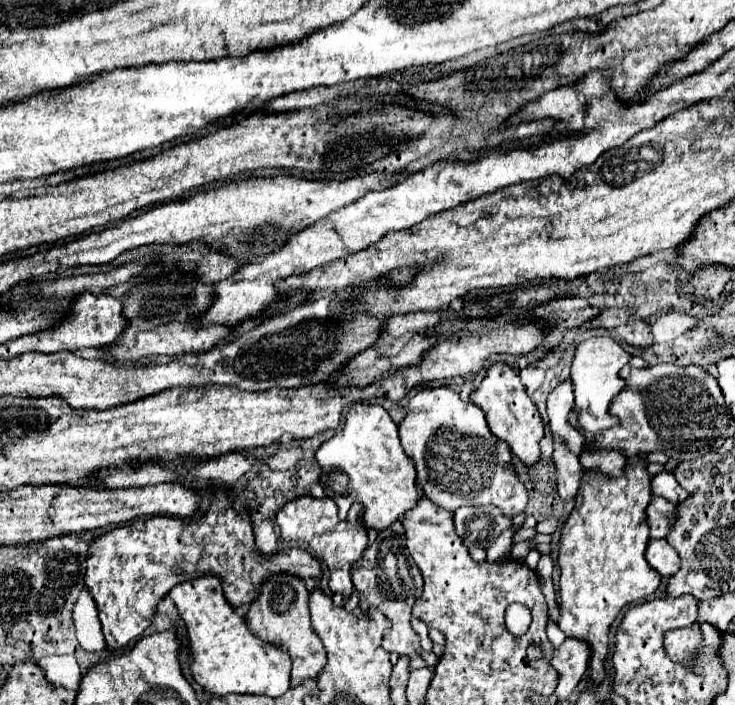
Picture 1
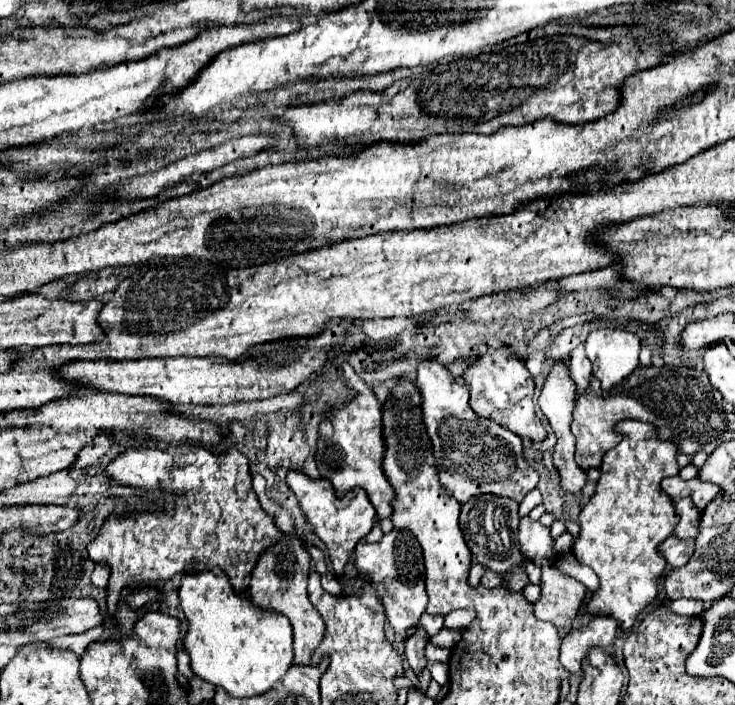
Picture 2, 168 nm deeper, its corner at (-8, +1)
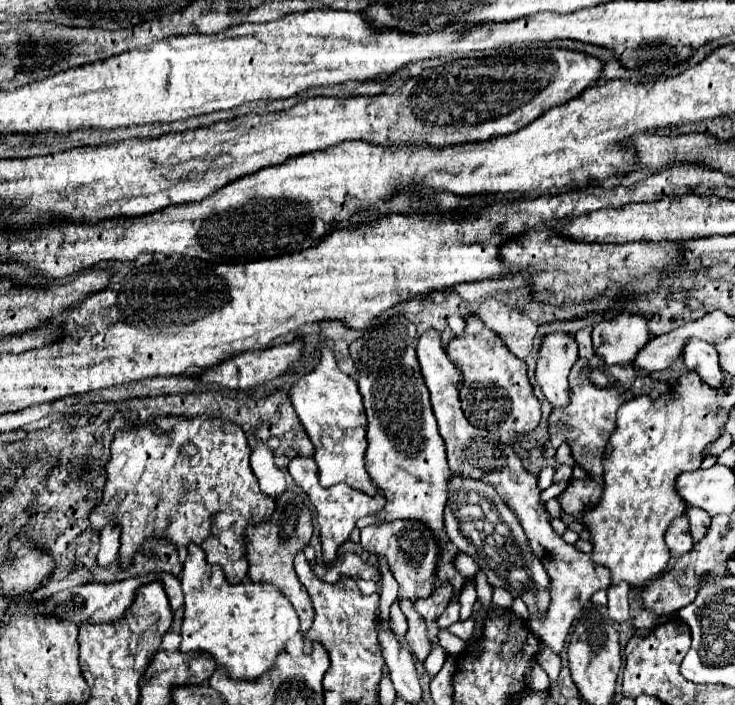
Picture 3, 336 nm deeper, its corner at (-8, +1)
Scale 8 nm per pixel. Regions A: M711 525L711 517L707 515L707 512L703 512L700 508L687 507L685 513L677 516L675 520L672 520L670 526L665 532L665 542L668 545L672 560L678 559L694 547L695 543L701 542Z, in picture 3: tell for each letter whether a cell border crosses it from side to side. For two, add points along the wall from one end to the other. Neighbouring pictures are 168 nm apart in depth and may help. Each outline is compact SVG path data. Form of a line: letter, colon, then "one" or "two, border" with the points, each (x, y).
A: two, border (685, 512), (690, 539), (694, 543)

